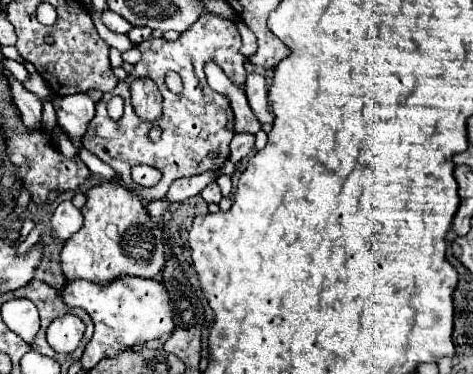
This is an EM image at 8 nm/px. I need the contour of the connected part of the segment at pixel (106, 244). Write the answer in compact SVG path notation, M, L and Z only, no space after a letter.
M102 182L92 186L86 192L86 204L82 206L82 216L84 216L84 226L70 238L70 242L64 244L60 252L60 264L62 264L62 274L68 280L82 278L90 282L108 282L110 278L116 278L118 274L134 274L142 278L156 278L156 274L162 270L166 262L166 238L160 226L156 226L146 210L146 206L140 202L136 194L132 194L128 188L120 186L118 182Z

